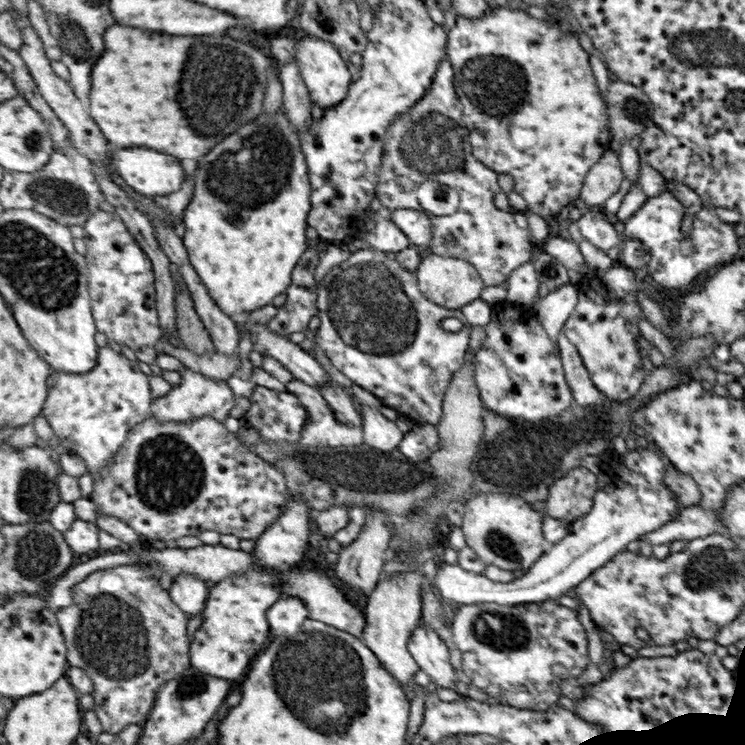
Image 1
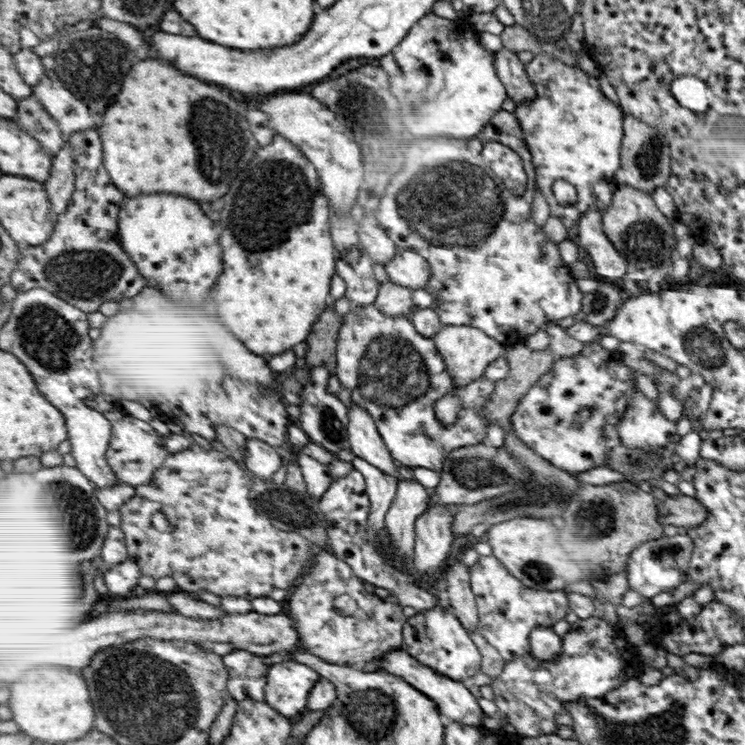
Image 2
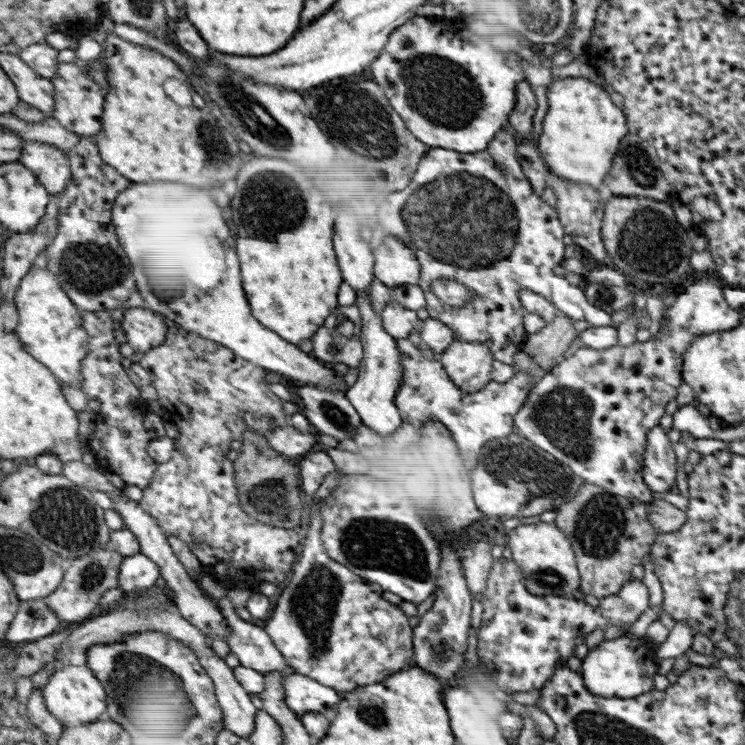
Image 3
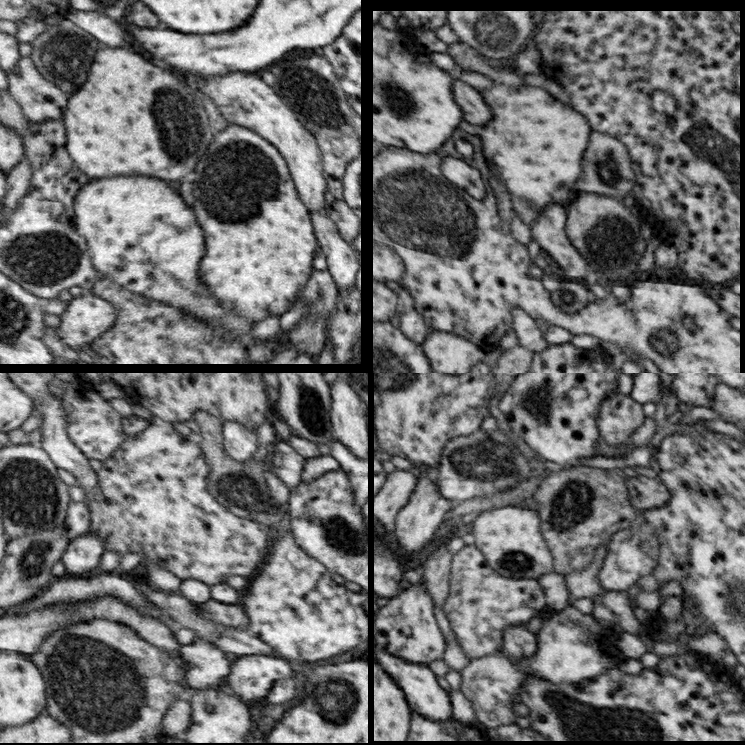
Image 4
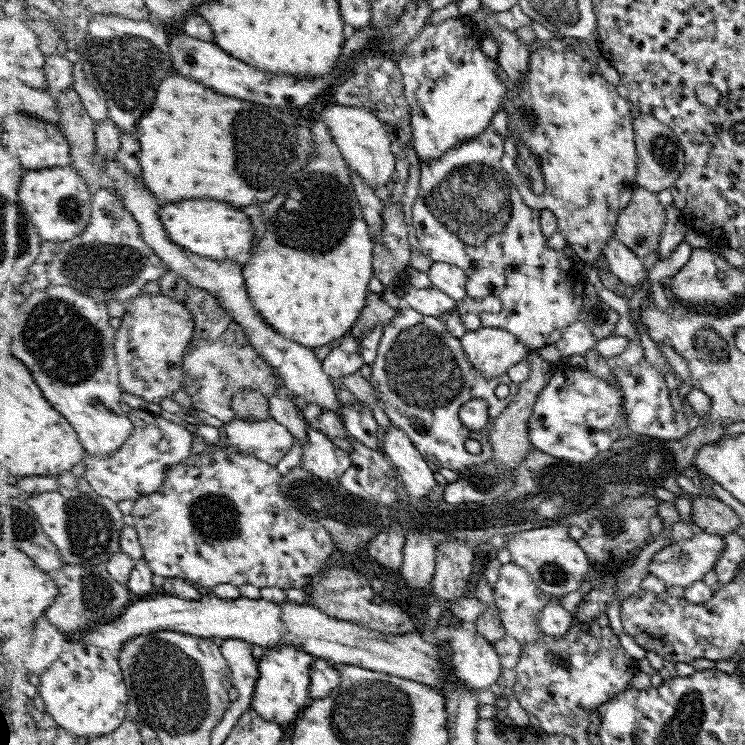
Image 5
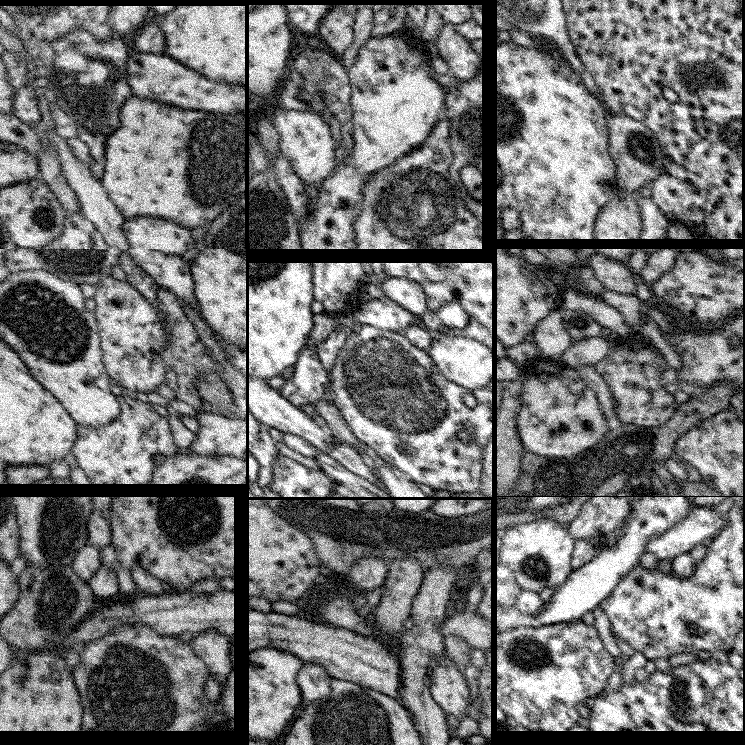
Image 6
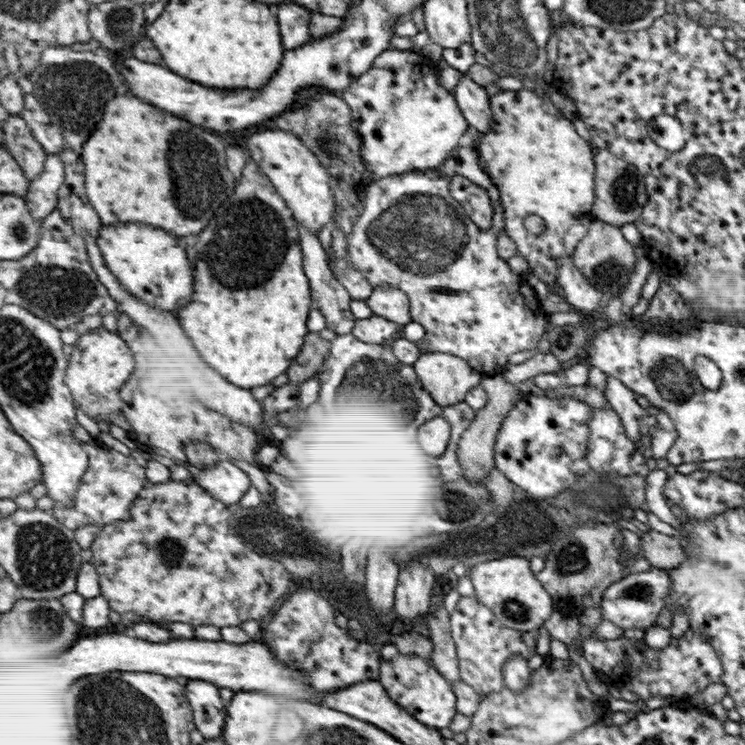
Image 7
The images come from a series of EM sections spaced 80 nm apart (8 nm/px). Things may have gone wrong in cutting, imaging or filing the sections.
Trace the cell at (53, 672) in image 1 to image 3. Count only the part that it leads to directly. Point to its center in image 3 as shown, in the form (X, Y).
(75, 695)

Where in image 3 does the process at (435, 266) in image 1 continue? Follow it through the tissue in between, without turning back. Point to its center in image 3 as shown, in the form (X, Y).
(470, 365)

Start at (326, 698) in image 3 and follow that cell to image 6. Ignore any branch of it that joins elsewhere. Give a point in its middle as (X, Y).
(271, 694)

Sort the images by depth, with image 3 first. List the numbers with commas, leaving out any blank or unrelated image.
3, 4, 2, 7, 5, 6, 1

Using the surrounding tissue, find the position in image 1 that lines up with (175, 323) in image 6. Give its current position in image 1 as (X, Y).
(167, 271)

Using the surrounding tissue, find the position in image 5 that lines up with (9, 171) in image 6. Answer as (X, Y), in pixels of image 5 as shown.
(37, 152)

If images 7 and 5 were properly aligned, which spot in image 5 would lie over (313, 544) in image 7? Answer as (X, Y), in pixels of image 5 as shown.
(352, 507)

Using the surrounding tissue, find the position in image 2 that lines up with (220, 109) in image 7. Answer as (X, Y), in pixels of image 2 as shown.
(250, 75)

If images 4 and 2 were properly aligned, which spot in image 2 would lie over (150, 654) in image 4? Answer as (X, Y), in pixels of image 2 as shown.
(198, 665)

